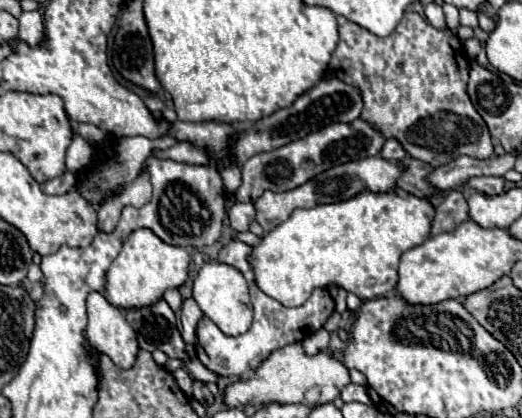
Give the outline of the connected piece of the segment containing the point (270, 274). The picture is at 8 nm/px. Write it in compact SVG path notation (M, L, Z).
M363 191L355 199L293 211L287 221L251 247L249 263L257 287L285 307L303 305L313 289L335 283L357 297L375 299L395 289L397 267L405 251L429 237L433 205L427 199L399 193Z

